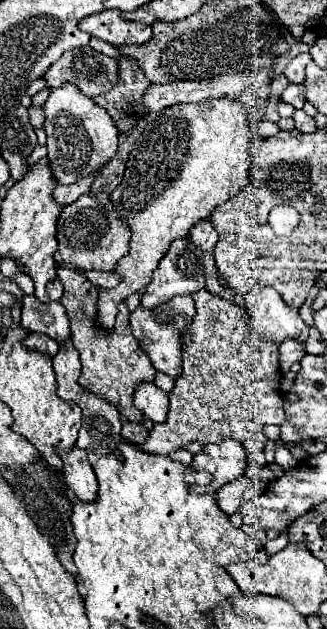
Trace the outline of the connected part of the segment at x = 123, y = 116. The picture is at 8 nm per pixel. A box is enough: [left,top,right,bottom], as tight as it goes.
[94,56,150,134]

